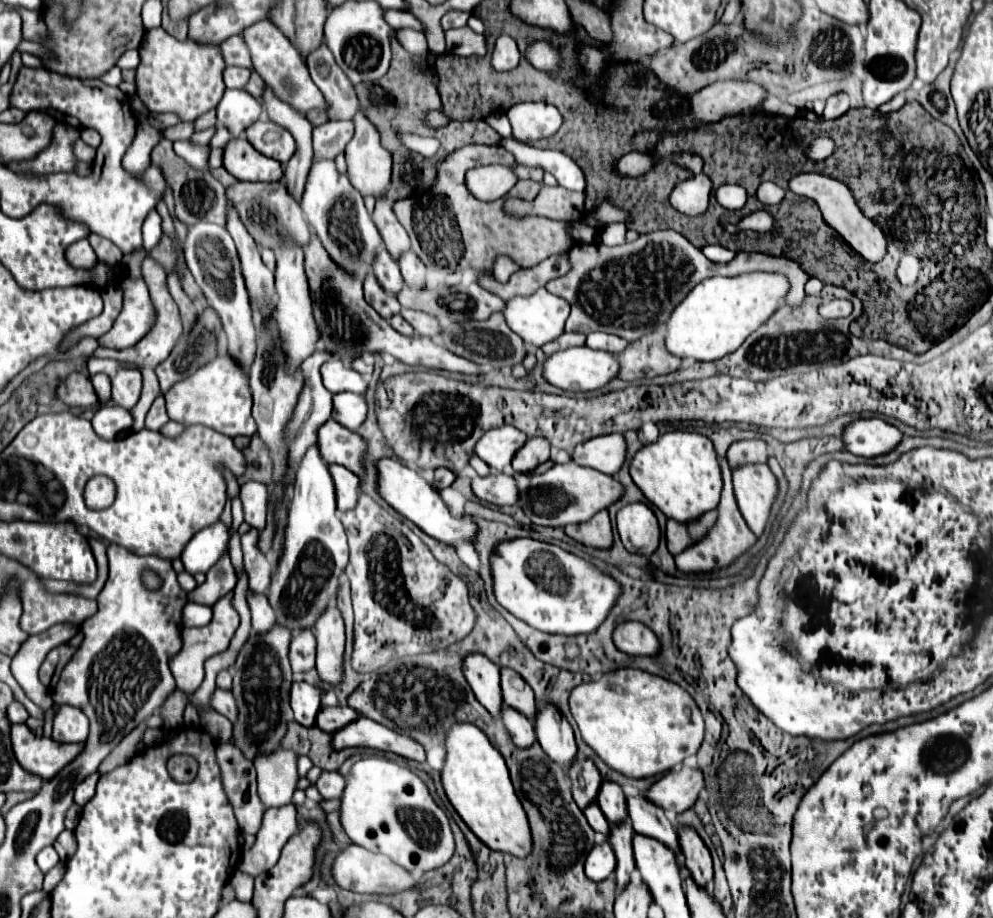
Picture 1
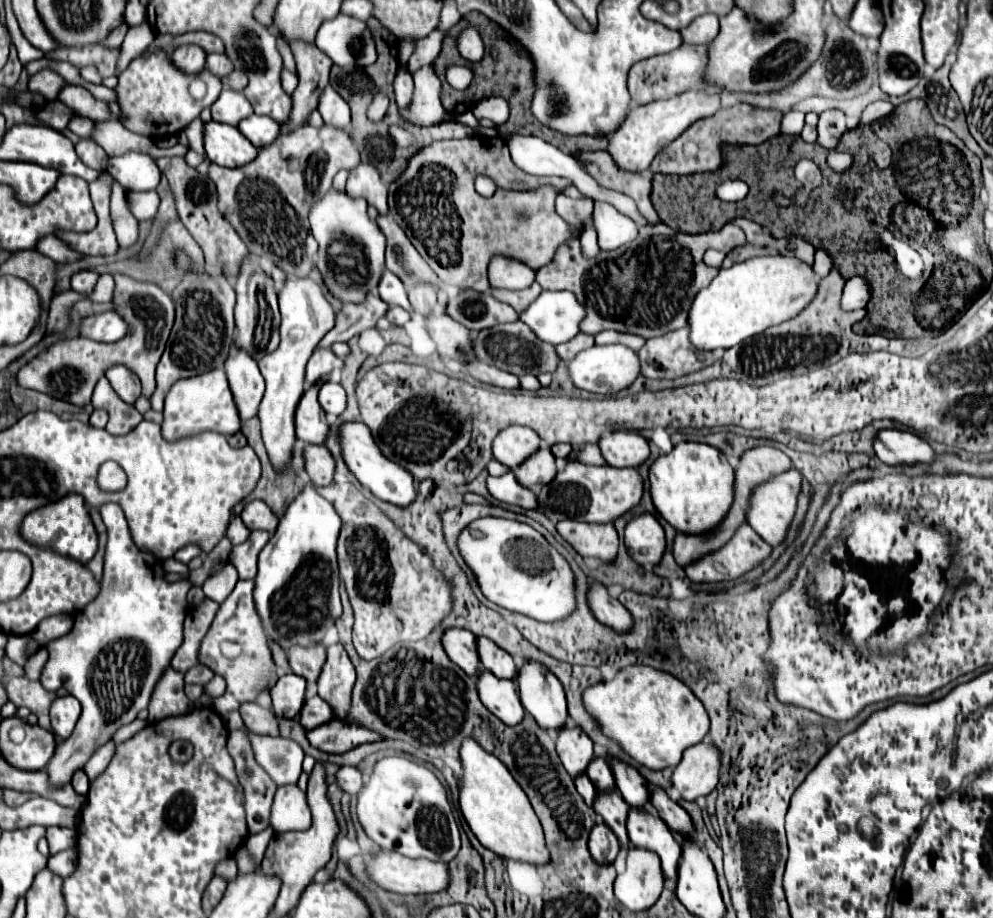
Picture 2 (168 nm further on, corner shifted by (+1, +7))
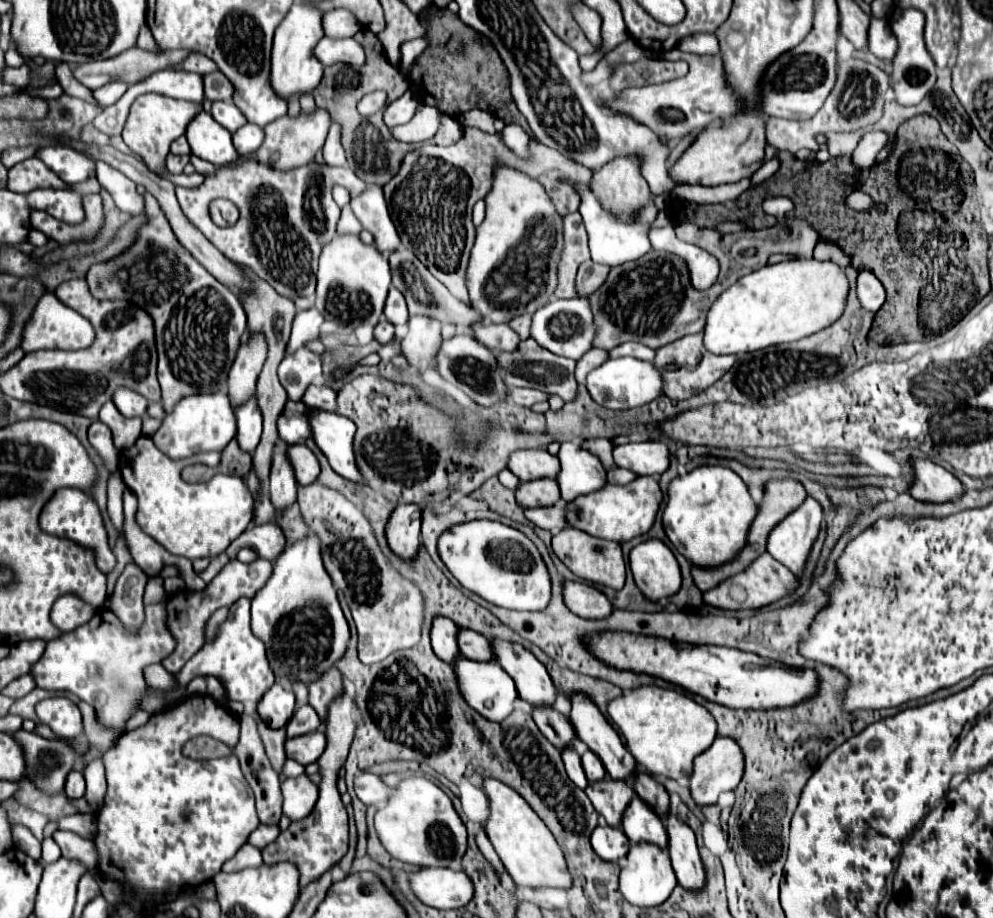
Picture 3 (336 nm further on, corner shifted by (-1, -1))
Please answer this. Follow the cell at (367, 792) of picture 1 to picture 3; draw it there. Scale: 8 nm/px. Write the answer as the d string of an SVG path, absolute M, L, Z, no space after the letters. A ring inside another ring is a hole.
M424 777L404 779L388 799L386 807L376 813L374 825L386 851L404 863L446 867L446 861L462 857L466 851L466 827L454 811L450 797Z

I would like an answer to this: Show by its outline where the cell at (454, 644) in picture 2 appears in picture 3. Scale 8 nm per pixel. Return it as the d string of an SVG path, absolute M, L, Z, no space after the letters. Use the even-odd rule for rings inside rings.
M436 615L432 619L432 629L430 629L432 649L442 661L446 661L450 665L460 655L456 635L458 635L458 625L454 625L454 621L450 621L448 617L442 617L442 615Z

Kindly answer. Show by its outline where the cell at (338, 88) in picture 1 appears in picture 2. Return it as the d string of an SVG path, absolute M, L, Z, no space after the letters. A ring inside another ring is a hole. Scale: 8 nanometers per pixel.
M326 85L324 91L320 93L318 111L320 111L324 123L328 123L328 125L336 125L342 129L350 125L350 105L330 85Z

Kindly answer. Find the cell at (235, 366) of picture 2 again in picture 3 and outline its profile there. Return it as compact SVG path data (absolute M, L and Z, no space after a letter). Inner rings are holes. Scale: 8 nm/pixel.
M254 397L246 401L242 407L238 407L236 421L238 421L236 439L238 439L240 449L246 453L254 453L254 449L258 447L260 435L262 435L262 415L258 411Z

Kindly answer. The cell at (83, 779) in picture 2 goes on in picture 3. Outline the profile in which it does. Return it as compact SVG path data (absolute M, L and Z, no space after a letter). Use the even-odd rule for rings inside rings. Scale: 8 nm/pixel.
M72 771L72 773L66 777L66 795L68 795L70 799L84 797L84 777L82 777L82 773Z

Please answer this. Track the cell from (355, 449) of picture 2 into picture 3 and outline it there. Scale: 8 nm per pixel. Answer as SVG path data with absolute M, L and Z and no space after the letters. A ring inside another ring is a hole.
M310 409L308 417L312 427L312 439L326 455L330 467L346 479L362 481L352 451L356 425L338 413L322 413L320 409Z

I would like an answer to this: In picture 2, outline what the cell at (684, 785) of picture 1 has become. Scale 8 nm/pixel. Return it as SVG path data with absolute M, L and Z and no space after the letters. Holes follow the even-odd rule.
M706 741L688 747L680 765L672 773L672 787L680 793L682 799L694 801L696 797L708 795L718 783L720 753Z

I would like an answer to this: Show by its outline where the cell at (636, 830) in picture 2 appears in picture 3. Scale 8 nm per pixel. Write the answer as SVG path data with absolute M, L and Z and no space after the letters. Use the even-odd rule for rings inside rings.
M634 797L630 805L626 807L626 813L622 815L622 831L632 843L646 841L646 843L656 843L660 847L668 845L668 835L662 817L646 805L640 797Z

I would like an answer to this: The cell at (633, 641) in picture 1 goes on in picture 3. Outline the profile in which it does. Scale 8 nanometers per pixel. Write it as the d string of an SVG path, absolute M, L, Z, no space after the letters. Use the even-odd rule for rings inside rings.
M564 581L562 591L566 607L584 619L602 619L612 613L612 605L604 597L604 593L586 583Z

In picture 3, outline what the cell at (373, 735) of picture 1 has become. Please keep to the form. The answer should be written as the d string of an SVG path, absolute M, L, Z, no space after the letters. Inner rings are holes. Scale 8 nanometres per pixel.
M312 731L302 737L294 737L286 741L286 757L298 761L300 765L310 765L318 761L318 757L324 753L326 737L322 731Z

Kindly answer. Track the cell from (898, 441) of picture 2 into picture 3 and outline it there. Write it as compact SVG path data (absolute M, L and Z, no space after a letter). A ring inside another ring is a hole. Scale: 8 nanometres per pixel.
M916 459L916 479L910 489L910 495L924 503L942 503L962 497L966 491L964 485L944 467L932 463L930 459Z

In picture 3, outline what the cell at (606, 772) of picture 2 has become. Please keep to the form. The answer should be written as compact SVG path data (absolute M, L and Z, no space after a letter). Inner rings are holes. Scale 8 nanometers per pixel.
M586 751L582 755L582 767L584 767L584 773L586 773L586 777L588 777L590 783L600 781L606 775L606 769L604 769L602 761L598 761L598 757L594 753L590 753L590 751Z

